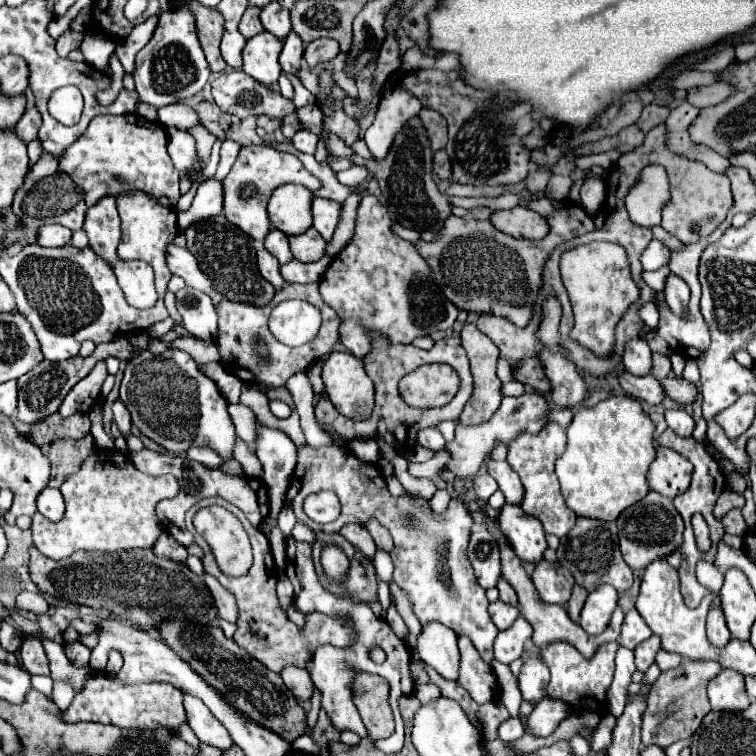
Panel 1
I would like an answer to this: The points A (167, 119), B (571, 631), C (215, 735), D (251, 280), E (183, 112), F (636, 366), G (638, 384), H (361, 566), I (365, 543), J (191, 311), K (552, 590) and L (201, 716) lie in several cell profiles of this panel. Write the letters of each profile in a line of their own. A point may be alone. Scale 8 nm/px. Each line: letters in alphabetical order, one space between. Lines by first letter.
A E
B
C L
D
F
G
H
I
J
K

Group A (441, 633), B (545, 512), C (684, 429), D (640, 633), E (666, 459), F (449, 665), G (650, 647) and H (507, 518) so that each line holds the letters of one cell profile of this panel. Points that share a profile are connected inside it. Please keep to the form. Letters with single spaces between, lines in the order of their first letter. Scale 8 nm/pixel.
A F
B
C
D
E
G
H

